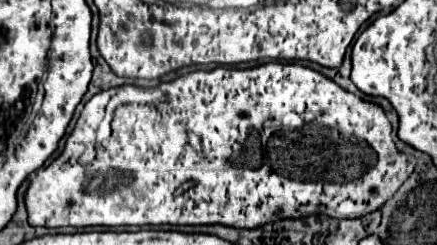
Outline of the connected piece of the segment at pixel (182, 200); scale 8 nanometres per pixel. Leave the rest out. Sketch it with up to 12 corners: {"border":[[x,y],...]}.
{"border":[[304,65],[84,105],[32,227],[380,209],[414,171],[380,105]]}

